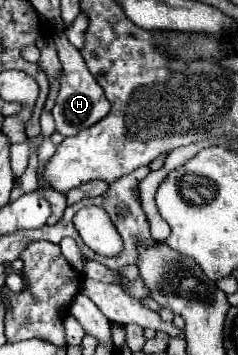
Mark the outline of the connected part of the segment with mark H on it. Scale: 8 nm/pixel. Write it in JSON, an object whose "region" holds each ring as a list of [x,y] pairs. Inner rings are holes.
{"region":[[[64,32],[56,36],[56,48],[64,66],[64,74],[60,76],[60,92],[56,96],[56,104],[52,108],[54,114],[54,122],[56,122],[56,132],[60,132],[62,136],[76,136],[78,132],[90,128],[92,124],[96,124],[98,120],[102,120],[108,110],[110,110],[110,102],[106,100],[100,84],[96,82],[96,78],[90,74],[90,70],[86,68],[86,62],[82,60],[82,54],[66,40]]]}

